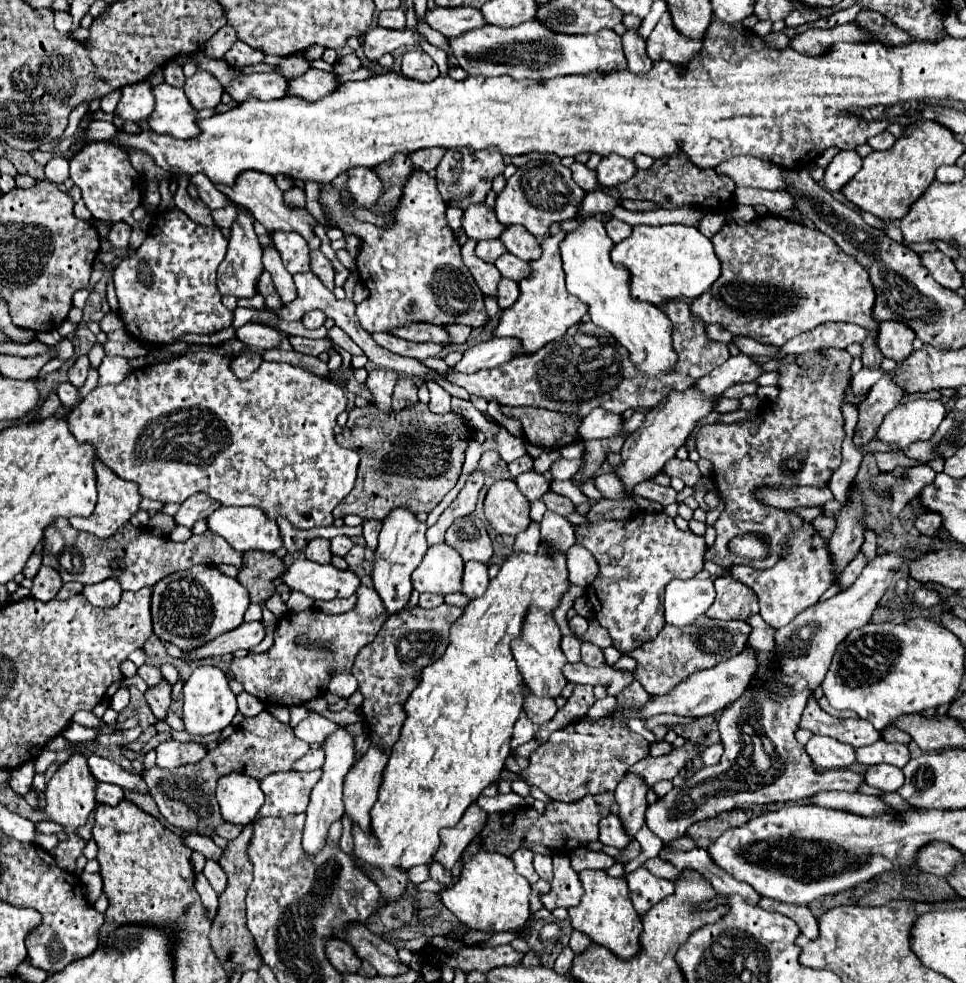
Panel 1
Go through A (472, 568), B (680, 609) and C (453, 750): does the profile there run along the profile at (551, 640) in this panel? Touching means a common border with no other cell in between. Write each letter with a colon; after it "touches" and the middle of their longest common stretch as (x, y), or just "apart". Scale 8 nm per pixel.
A: apart
B: apart
C: touches (518, 637)

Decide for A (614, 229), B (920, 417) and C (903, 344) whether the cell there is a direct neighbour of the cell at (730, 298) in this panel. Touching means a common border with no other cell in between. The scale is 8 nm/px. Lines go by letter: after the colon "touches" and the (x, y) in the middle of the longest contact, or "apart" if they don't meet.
A: apart
B: apart
C: touches (876, 343)

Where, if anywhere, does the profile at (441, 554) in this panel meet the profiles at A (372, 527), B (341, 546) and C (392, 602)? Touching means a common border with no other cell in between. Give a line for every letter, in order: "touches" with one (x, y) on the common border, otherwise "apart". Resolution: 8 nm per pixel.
A: apart
B: apart
C: touches (416, 568)

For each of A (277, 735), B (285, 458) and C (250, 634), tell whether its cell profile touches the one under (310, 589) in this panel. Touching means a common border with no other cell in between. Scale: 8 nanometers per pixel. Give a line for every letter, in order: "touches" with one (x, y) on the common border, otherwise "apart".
A: apart
B: apart
C: apart

